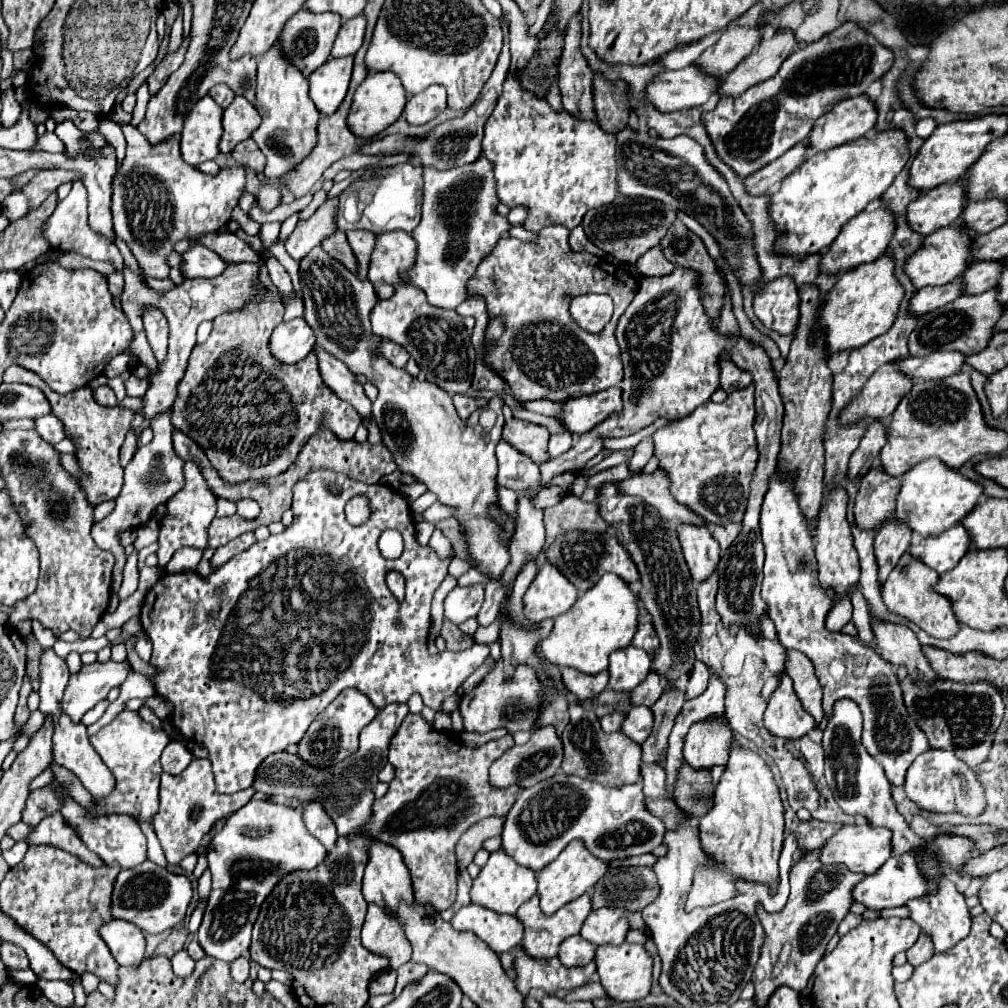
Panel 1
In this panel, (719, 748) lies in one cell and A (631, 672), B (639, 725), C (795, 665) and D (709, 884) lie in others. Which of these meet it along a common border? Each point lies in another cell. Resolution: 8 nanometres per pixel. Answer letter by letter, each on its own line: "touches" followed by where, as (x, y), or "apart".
A: apart
B: apart
C: apart
D: touches (728, 754)

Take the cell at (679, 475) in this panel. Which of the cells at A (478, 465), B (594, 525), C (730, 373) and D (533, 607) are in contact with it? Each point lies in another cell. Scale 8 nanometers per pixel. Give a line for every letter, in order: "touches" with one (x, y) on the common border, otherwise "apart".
A: apart
B: apart
C: touches (740, 389)
D: apart

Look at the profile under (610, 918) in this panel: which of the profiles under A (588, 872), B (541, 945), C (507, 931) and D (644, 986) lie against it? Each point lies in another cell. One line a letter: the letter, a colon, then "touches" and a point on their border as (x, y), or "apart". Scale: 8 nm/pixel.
A: apart
B: touches (584, 922)
C: apart
D: touches (611, 944)

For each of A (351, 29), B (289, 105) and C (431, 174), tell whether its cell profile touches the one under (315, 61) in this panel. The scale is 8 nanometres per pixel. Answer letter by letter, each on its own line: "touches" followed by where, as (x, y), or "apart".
A: touches (334, 38)
B: touches (289, 61)
C: apart

